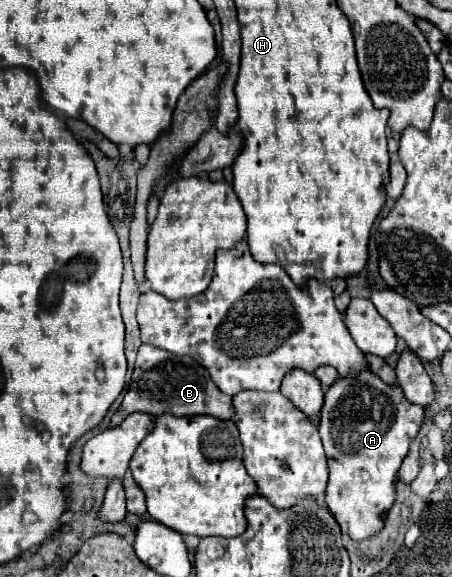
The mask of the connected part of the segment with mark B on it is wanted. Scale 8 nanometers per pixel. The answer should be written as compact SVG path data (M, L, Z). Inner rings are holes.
M142 344L138 348L130 388L124 396L122 406L112 416L110 426L116 428L128 414L134 414L134 412L144 412L150 416L158 416L158 414L172 414L172 416L208 414L208 416L228 420L228 418L232 418L234 408L230 402L230 396L222 394L218 390L218 386L214 386L214 382L210 380L210 376L206 374L206 370L202 366L198 366L190 358L180 358L180 356L174 356L174 354L160 350L156 346Z

